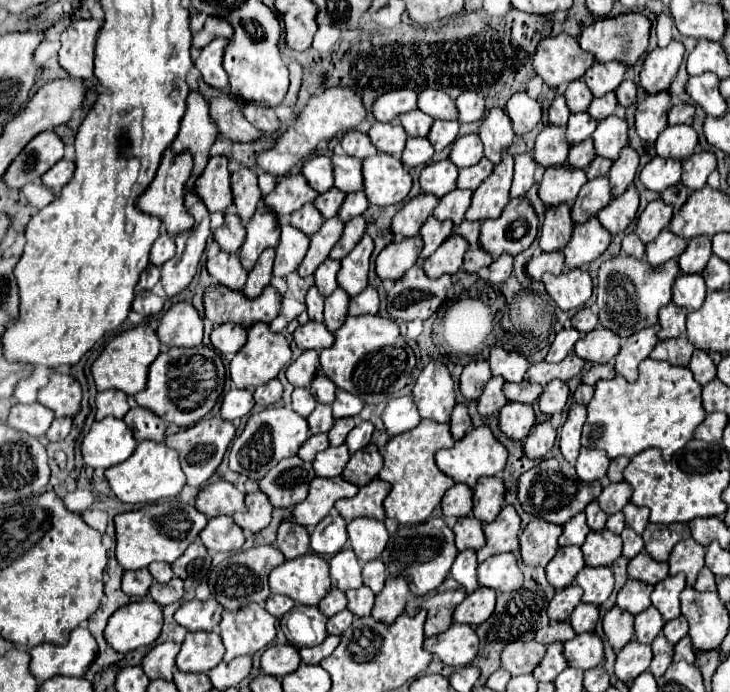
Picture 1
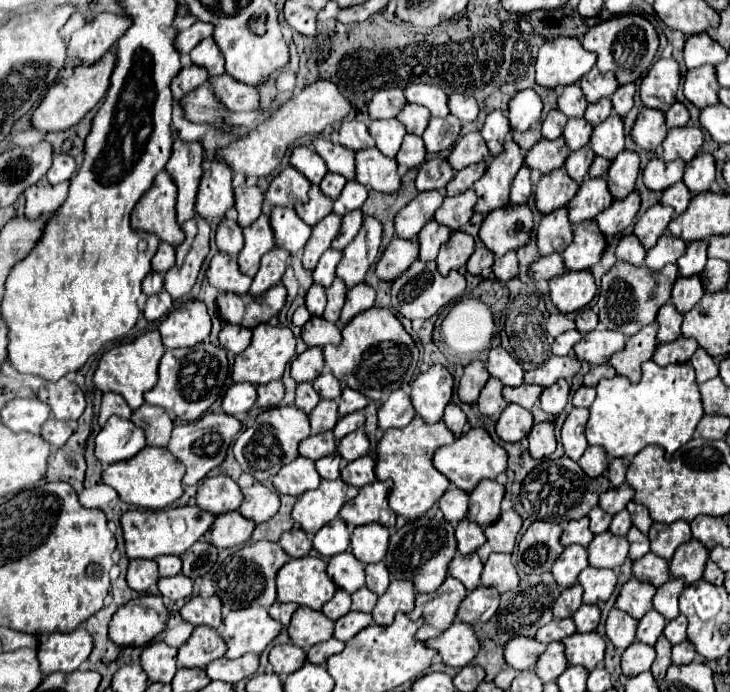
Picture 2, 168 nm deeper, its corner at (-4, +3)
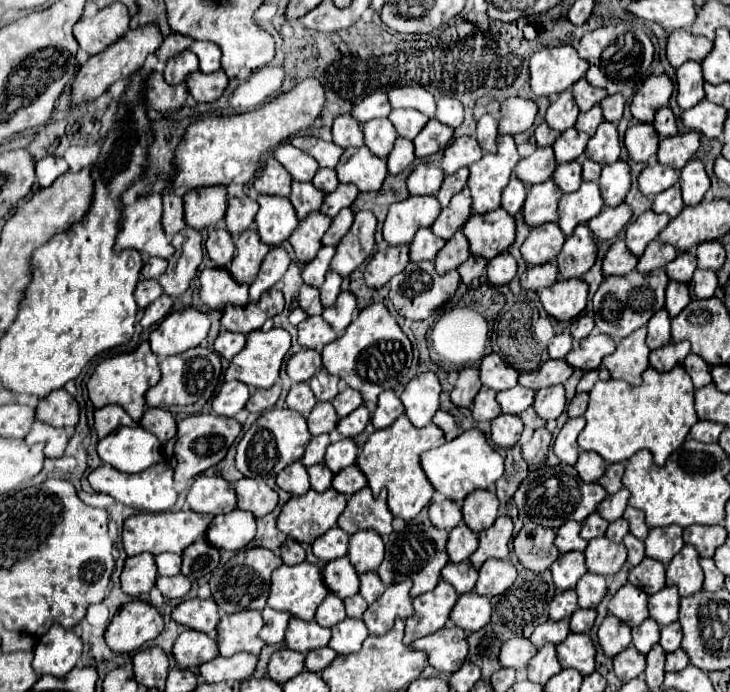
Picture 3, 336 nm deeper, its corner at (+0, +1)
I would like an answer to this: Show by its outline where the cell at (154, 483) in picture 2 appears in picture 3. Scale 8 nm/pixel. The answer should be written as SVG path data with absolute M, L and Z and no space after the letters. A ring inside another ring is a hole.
M157 462L155 466L149 466L139 474L123 474L113 466L103 464L89 474L89 484L95 492L109 494L117 502L137 508L141 512L165 512L165 510L171 510L177 500L177 492L173 488L173 470L171 466L167 466L167 462Z

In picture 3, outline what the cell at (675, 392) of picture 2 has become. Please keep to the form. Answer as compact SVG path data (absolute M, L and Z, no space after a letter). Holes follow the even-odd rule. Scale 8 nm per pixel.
M677 366L669 372L647 368L643 384L631 386L623 380L597 382L589 392L589 406L585 412L585 428L579 434L579 446L603 456L605 462L627 462L635 452L647 448L653 452L659 466L665 464L669 454L677 450L687 438L691 426L697 422L693 408L693 382L691 376Z

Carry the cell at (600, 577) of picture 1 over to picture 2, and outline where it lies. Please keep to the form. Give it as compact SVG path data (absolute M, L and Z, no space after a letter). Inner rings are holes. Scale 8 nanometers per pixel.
M587 566L579 574L579 584L583 586L583 604L605 604L609 596L615 590L617 576L613 570L603 570L603 568L593 568Z

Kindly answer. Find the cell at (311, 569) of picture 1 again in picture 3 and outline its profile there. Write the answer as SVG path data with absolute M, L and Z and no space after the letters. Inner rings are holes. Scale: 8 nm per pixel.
M283 564L271 576L271 594L267 598L267 606L273 610L285 610L301 620L313 620L315 610L327 594L329 590L323 582L321 570L315 564Z

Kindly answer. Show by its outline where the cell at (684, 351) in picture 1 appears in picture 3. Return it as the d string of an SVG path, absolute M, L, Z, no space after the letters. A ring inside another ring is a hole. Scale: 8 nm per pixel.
M687 340L683 342L669 342L667 346L659 348L659 350L653 350L651 356L649 356L649 364L659 370L659 372L669 372L673 370L675 366L679 366L683 362L683 358L691 352L691 346Z

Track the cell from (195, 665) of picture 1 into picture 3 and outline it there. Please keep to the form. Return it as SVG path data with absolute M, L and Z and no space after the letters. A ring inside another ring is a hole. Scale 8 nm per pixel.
M197 630L181 632L173 646L173 656L175 656L175 662L179 668L195 668L195 666L181 666L181 664L201 666L201 664L213 660L217 654L219 654L217 642Z

